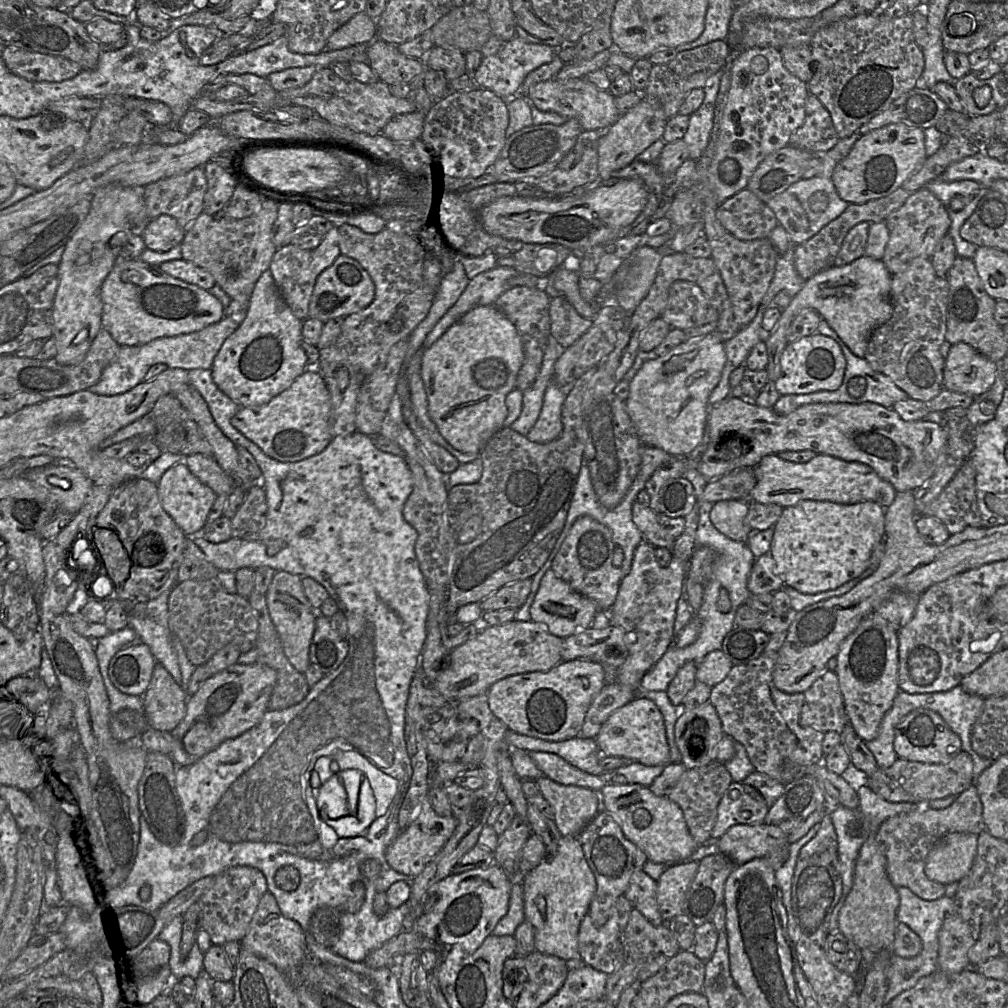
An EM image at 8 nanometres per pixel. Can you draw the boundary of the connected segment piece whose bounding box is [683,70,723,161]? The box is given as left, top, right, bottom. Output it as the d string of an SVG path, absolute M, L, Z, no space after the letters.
M720 70L707 80L703 88L703 103L698 110L689 116L688 129L683 138L689 151L689 159L697 161L710 141L715 102L722 73L723 71Z

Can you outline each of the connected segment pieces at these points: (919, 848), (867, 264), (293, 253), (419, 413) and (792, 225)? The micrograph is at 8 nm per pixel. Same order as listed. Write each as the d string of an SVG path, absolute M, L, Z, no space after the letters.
M970 786L963 793L958 795L955 801L947 808L930 809L919 807L917 810L909 813L901 813L888 818L884 821L876 832L877 842L886 857L887 874L891 883L895 887L906 887L915 895L924 900L936 900L945 894L945 885L932 881L925 874L926 859L935 846L945 835L953 832L972 833L979 835L985 831L985 823L982 817L982 803L976 791L976 788Z
M863 255L842 267L832 266L806 280L802 289L791 299L789 305L782 309L781 316L774 328L765 334L768 355L766 366L767 383L754 399L759 407L774 406L781 396L775 388L780 375L780 357L787 345L787 332L794 319L804 309L814 309L823 320L836 332L849 350L859 358L864 358L872 332L886 323L893 315L890 296L891 274L882 260Z
M335 226L326 233L315 249L305 250L292 244L276 249L268 270L283 300L298 319L304 321L308 318L309 302L316 279L340 254L338 231Z
M420 372L409 374L409 400L419 423L429 433L431 439L450 452L460 464L465 464L479 458L480 453L466 454L453 448L439 433L435 423L431 420L428 411L428 401L424 390Z
M855 132L849 137L839 139L832 149L821 155L822 170L818 175L810 179L800 179L766 203L775 214L778 224L787 232L793 247L816 235L848 207L849 204L839 197L833 185L832 173L859 137L860 134Z

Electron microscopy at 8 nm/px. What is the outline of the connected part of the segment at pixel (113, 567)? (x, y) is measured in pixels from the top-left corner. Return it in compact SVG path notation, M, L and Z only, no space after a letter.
M107 528L95 530L93 538L104 562L107 576L115 586L120 587L129 577L132 565L122 542L113 530Z

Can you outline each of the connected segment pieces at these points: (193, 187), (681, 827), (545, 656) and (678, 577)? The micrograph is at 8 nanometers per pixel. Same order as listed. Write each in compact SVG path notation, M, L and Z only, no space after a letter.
M203 167L150 183L143 189L147 216L154 219L159 215L169 215L175 218L182 228L187 229L203 212L206 191L207 180Z
M609 782L600 791L602 809L614 815L625 837L654 863L676 864L689 861L698 844L693 840L681 808L667 796L657 796L640 784Z
M512 620L502 625L485 626L475 636L453 648L449 665L442 669L433 684L448 702L487 693L492 684L507 676L548 671L562 661L564 639L534 621Z
M696 503L691 512L684 517L684 530L674 541L671 548L672 558L666 567L659 565L655 556L655 547L648 542L642 541L635 549L630 572L623 577L616 599L608 611L610 625L624 630L628 656L616 669L614 682L604 684L593 698L577 737L595 739L608 717L635 698L644 674L673 644L677 602L683 594L683 581L687 575L688 563L696 548L698 517L699 510Z

